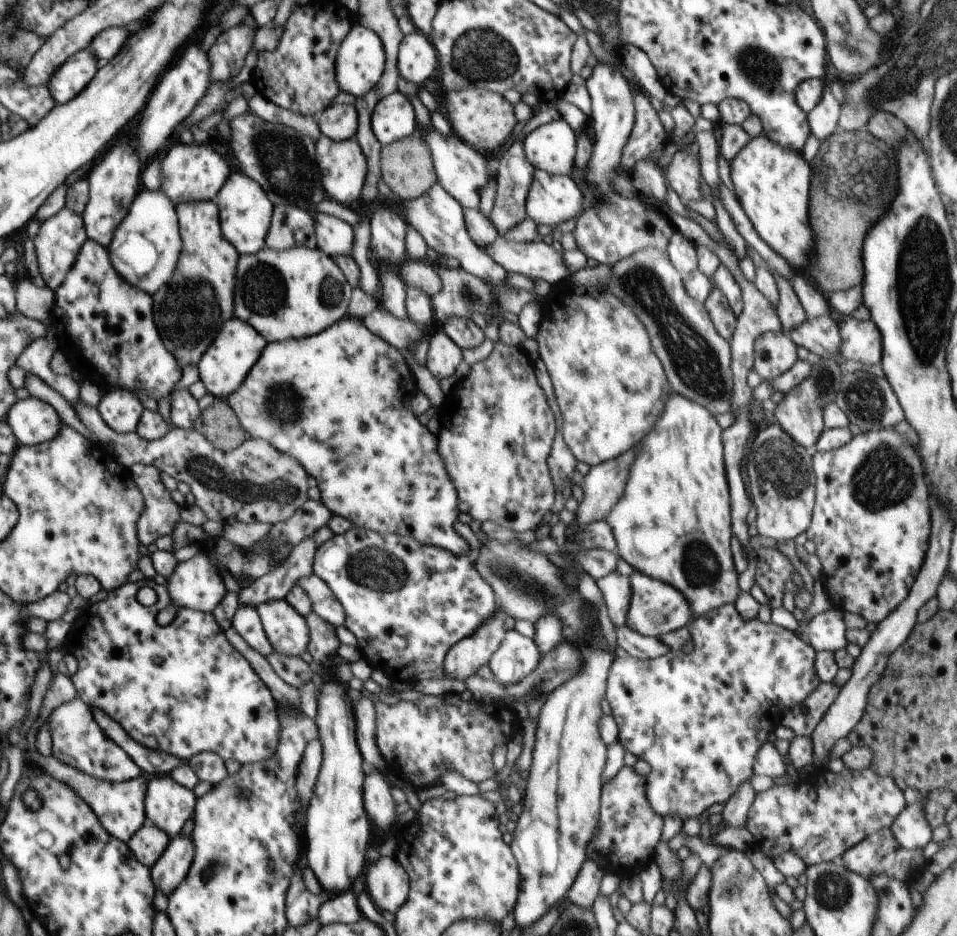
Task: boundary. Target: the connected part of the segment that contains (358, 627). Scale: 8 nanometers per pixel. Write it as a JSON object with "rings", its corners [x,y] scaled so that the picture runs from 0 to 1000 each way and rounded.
{"rings":[[[480,556],[476,558],[475,567],[490,581],[489,591],[478,593],[457,583],[440,580],[438,577],[435,577],[435,575],[428,573],[423,574],[414,569],[397,571],[373,562],[366,563],[359,571],[349,572],[330,587],[327,613],[333,615],[345,627],[349,637],[358,647],[361,652],[359,668],[372,681],[377,703],[382,705],[390,716],[399,716],[399,718],[402,718],[410,731],[429,730],[433,732],[440,726],[447,726],[448,724],[462,725],[466,723],[463,709],[466,698],[470,692],[479,685],[495,677],[501,669],[504,669],[510,661],[514,661],[517,658],[517,653],[520,647],[517,642],[516,631],[496,608],[496,598],[499,596],[503,577],[497,574],[497,571],[491,565],[490,561]]]}

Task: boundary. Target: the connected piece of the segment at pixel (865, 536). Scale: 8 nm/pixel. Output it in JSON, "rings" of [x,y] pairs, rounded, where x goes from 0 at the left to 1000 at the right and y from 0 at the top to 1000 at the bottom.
{"rings":[[[920,458],[907,460],[890,467],[887,473],[884,473],[876,481],[867,483],[852,482],[848,485],[848,500],[852,506],[852,542],[846,562],[842,567],[843,575],[848,577],[853,582],[853,592],[858,600],[860,609],[859,623],[861,629],[866,636],[866,642],[871,651],[878,651],[881,654],[890,654],[890,656],[899,656],[906,665],[917,667],[922,665],[930,655],[936,652],[937,647],[950,637],[951,629],[961,611],[964,604],[970,584],[971,573],[973,569],[973,530],[970,528],[970,519],[966,513],[966,500],[963,498],[962,487],[953,479],[953,474],[949,472],[947,466],[932,458]]]}

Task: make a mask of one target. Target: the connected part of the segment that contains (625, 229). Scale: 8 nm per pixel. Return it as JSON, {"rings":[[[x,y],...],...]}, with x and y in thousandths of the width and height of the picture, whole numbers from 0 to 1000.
{"rings":[[[642,204],[627,219],[624,217],[604,231],[599,251],[603,266],[613,276],[641,284],[647,278],[677,264],[696,269],[700,253],[705,248],[703,239],[689,222],[675,222],[667,208],[653,212]]]}

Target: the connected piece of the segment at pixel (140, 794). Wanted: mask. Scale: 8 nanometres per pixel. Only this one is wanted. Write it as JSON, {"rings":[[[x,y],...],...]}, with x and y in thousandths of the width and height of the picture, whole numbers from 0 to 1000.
{"rings":[[[39,767],[31,776],[30,781],[26,784],[29,795],[29,803],[26,808],[26,815],[29,817],[39,817],[44,823],[53,827],[59,833],[68,835],[74,840],[78,847],[92,858],[92,861],[98,866],[107,882],[111,886],[113,891],[120,893],[123,897],[133,901],[136,895],[140,893],[143,887],[153,878],[154,872],[152,869],[152,850],[155,842],[156,830],[147,827],[144,831],[137,834],[130,834],[126,837],[118,837],[115,834],[108,834],[99,829],[87,826],[78,822],[75,817],[70,817],[54,807],[45,808],[39,802],[37,798],[38,785],[41,781],[42,774]]]}

